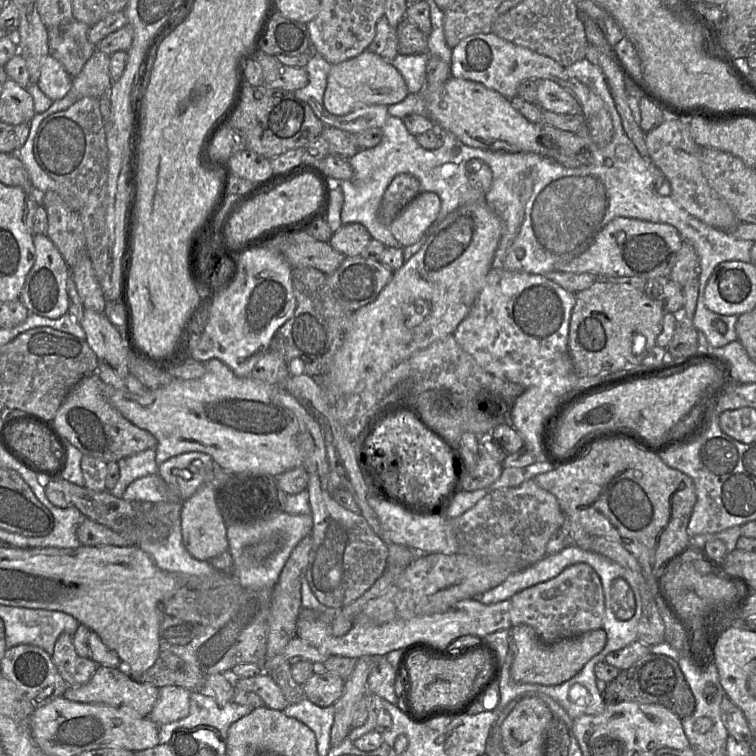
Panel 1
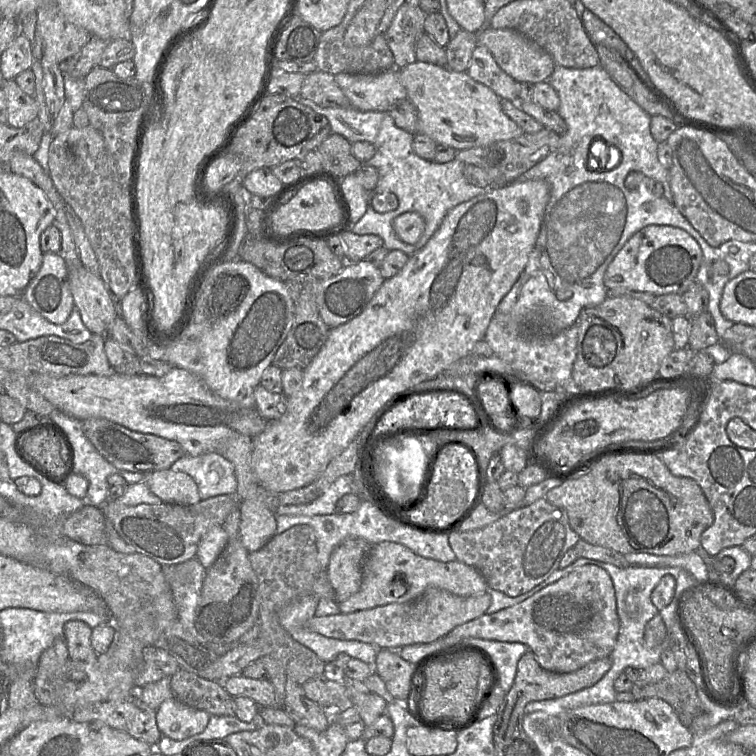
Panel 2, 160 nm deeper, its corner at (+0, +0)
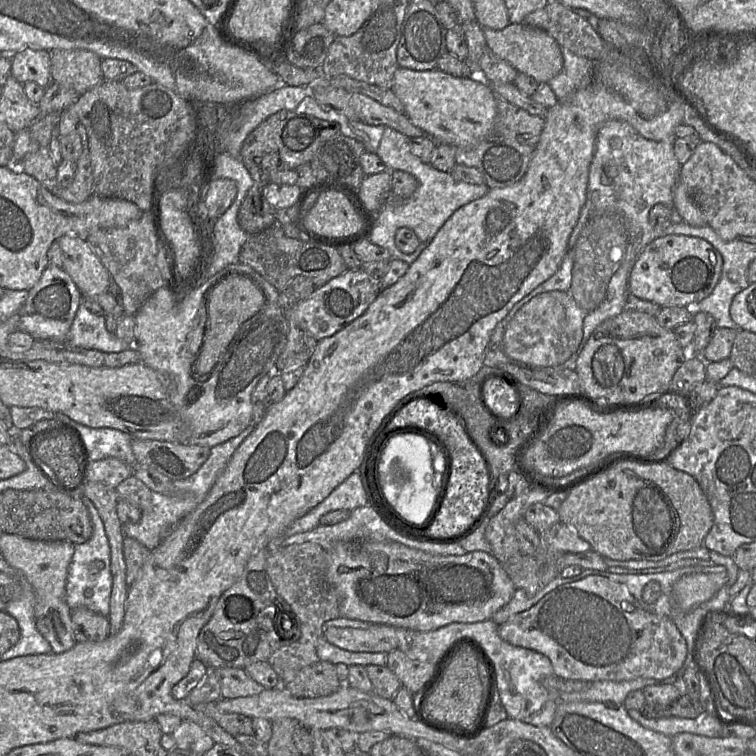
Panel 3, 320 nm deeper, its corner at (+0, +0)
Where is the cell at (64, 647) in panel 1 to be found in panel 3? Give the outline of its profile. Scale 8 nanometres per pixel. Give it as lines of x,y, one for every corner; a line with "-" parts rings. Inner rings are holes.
87,608
72,610
71,622
77,643
102,642
109,636
108,616
100,615

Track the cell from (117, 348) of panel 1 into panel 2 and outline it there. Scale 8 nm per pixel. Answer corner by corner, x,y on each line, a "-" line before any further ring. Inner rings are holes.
81,264
68,267
68,280
74,306
84,325
92,334
105,335
117,315
100,275
88,271

